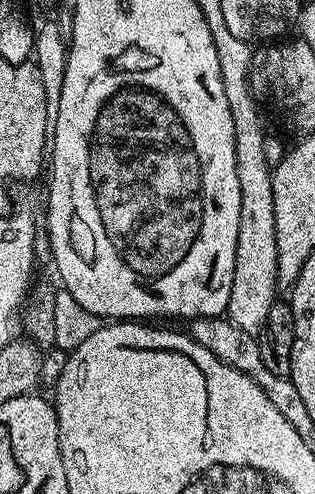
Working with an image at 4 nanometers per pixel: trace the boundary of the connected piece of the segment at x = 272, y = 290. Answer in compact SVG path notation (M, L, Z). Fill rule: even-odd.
M244 230L238 235L236 270L234 271L234 285L228 312L233 322L239 324L244 331L254 337L258 337L264 330L268 322L268 314L279 299L277 258L277 240L273 231L250 232L250 230Z

